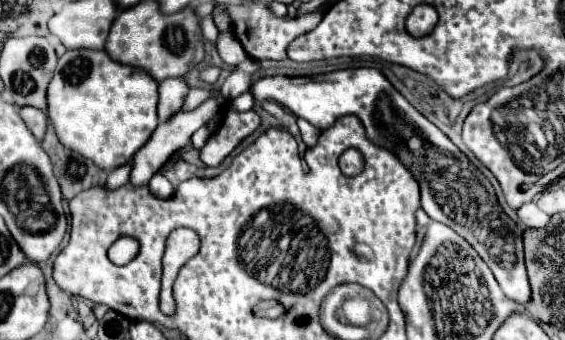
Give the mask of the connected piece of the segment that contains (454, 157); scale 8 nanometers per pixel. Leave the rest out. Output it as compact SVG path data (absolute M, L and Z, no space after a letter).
M360 67L360 69L334 71L334 73L330 73L330 77L326 77L326 75L316 75L316 77L282 77L282 75L262 77L252 85L252 93L254 93L256 101L264 101L264 99L278 101L280 105L288 107L296 117L306 119L316 129L328 129L330 125L334 125L334 121L338 117L358 115L366 127L368 139L380 147L394 151L400 157L400 161L414 173L414 177L420 183L420 191L422 191L422 209L428 213L428 217L438 221L438 223L452 227L458 235L462 235L478 251L478 255L486 261L486 265L494 273L496 281L500 283L500 287L508 299L514 299L516 303L522 303L522 305L530 301L530 283L528 283L526 267L524 267L522 229L502 211L490 181L470 163L470 159L434 123L430 123L422 113L418 113L418 109L414 109L392 87L392 83L386 79L386 75L382 71L378 71L374 67Z

